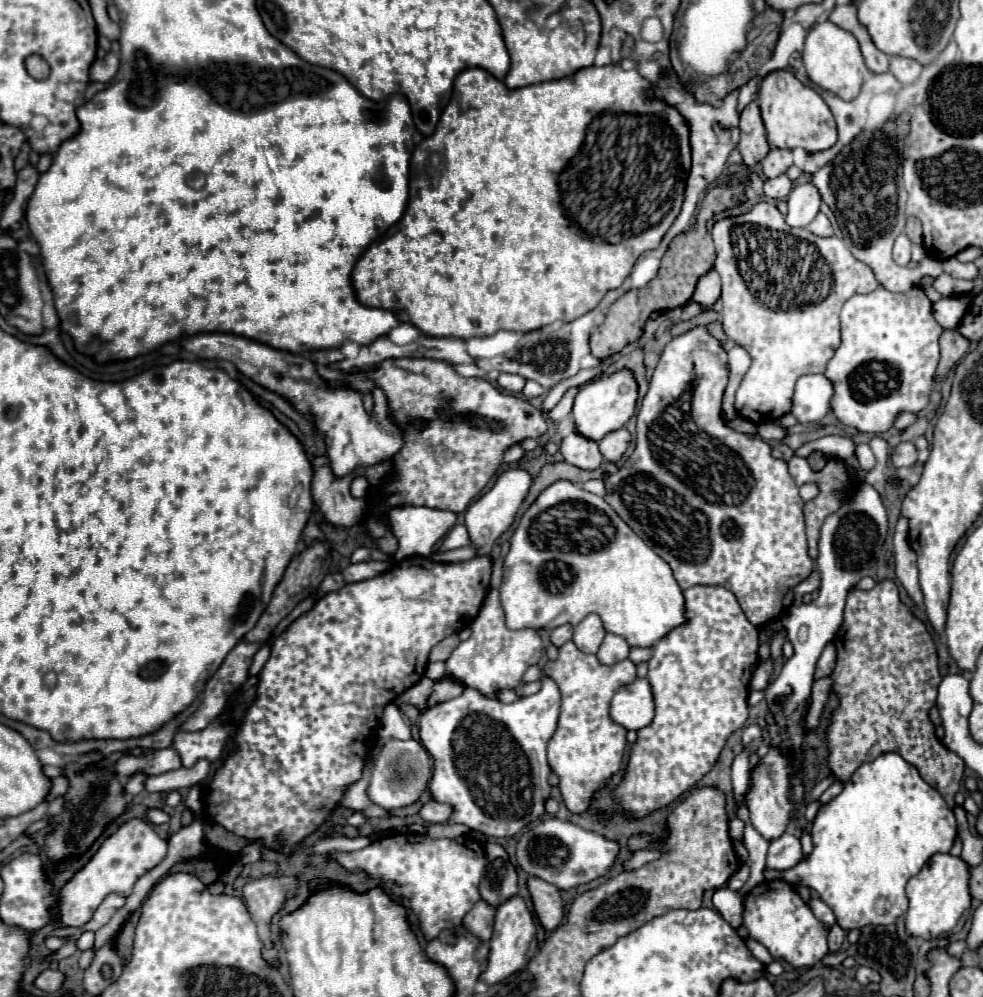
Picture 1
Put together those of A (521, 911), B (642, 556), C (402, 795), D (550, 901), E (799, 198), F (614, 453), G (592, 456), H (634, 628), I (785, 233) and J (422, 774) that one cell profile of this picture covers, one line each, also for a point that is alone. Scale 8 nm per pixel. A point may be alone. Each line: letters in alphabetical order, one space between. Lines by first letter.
A
B H
C J
D
E
F
G
I

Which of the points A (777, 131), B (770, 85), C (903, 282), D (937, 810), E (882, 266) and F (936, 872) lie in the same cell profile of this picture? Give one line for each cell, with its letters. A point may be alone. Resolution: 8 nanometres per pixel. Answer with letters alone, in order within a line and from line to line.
A B
C E
D
F

